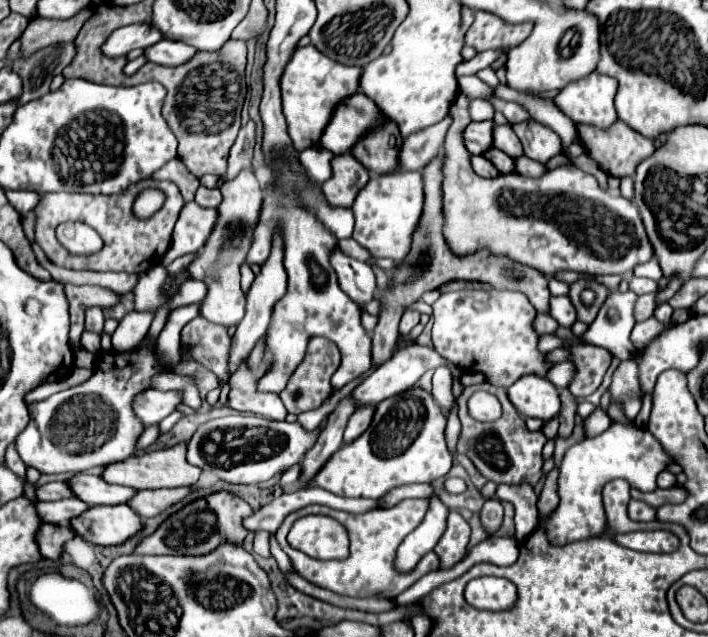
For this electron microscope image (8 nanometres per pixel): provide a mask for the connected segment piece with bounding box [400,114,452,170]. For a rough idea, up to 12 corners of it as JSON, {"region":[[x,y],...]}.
{"region":[[452,116],[404,138],[400,170],[440,156]]}

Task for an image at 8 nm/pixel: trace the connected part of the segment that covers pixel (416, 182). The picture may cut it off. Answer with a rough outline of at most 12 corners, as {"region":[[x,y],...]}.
{"region":[[420,172],[372,176],[352,238],[404,260],[424,212]]}

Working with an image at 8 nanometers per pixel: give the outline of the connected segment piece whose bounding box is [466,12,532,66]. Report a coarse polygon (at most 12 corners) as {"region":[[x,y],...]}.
{"region":[[476,12],[466,44],[500,50],[498,66],[510,48],[530,34],[532,24],[506,24]]}

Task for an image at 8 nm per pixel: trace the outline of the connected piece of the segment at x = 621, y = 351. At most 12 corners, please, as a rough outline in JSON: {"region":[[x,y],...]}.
{"region":[[612,290],[582,340],[630,360],[638,296]]}

